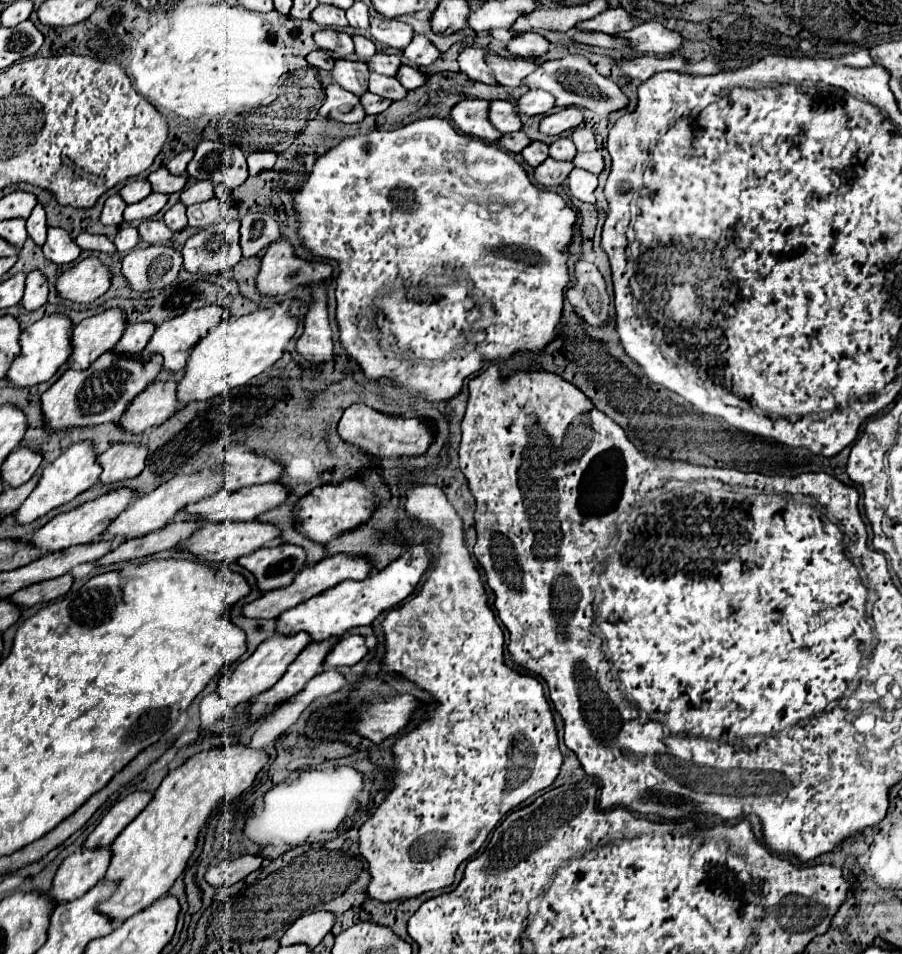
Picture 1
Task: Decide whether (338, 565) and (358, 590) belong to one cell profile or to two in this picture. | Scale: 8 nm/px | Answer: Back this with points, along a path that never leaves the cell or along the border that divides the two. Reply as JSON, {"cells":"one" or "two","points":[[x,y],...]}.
{"cells":"two","points":[[313,597],[321,595],[324,591],[332,589],[332,587],[336,587],[336,585],[344,581],[363,581],[373,572]]}

